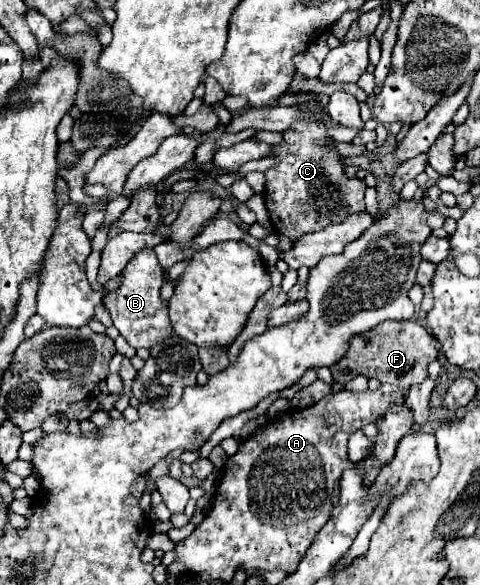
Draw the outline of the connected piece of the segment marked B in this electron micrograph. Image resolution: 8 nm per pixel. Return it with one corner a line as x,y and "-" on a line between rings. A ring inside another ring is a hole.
153,250
137,252
121,272
121,286
103,296
103,304
113,318
113,326
133,348
153,348
155,344
167,340
171,336
172,324
169,318
169,308
159,298
159,290
163,284
165,272
159,266
-
145,330
151,334
147,336

